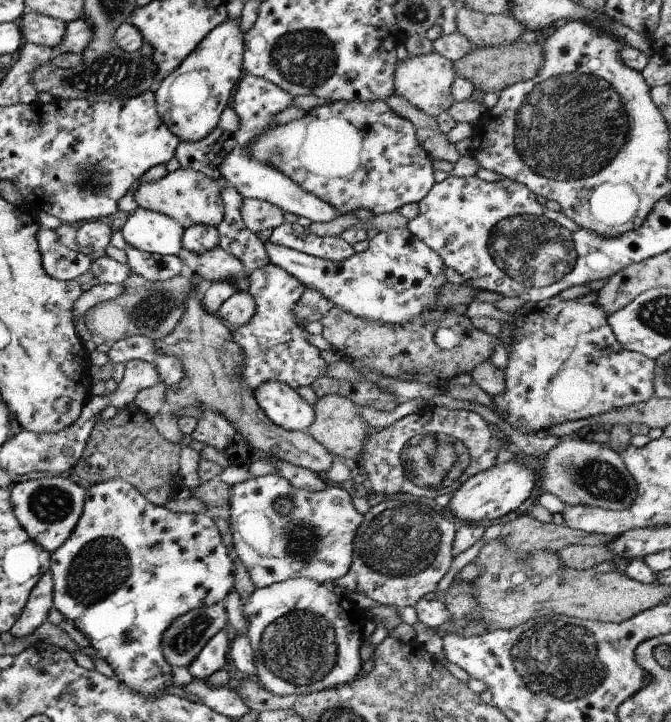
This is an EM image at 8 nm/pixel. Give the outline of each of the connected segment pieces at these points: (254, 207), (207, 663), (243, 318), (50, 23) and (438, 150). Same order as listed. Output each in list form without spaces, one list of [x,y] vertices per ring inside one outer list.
[[[242,198],[239,205],[239,216],[241,216],[244,227],[255,234],[265,232],[265,230],[275,230],[284,222],[280,208],[257,200],[257,198]]]
[[[228,626],[221,629],[189,662],[187,670],[193,680],[207,679],[213,672],[225,668],[227,665],[225,656],[227,656],[229,648],[230,634]]]
[[[235,291],[219,305],[216,315],[230,329],[234,329],[251,320],[254,308],[253,298],[249,296],[248,292]]]
[[[25,10],[17,23],[19,32],[26,42],[37,44],[37,46],[45,45],[50,49],[57,46],[65,34],[64,22],[37,14],[33,10]]]
[[[391,94],[383,102],[387,104],[389,110],[392,110],[397,116],[408,120],[413,125],[421,148],[425,150],[432,160],[457,162],[460,157],[459,152],[455,150],[454,144],[451,144],[445,135],[439,132],[437,121],[434,117],[411,106],[405,98],[399,95]]]

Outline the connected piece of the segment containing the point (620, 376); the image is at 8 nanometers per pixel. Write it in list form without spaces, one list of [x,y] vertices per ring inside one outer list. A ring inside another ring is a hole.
[[[593,291],[573,300],[553,296],[535,303],[525,301],[514,312],[509,312],[509,316],[515,318],[515,326],[511,326],[513,334],[504,343],[507,348],[507,365],[503,370],[505,390],[491,399],[493,412],[517,432],[541,434],[556,424],[589,416],[596,418],[610,410],[645,402],[654,395],[655,362],[635,351],[621,348],[596,300],[597,292]]]

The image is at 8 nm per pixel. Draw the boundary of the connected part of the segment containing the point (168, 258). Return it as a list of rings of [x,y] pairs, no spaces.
[[[129,244],[123,246],[130,270],[149,282],[169,280],[184,273],[177,255],[147,254]]]

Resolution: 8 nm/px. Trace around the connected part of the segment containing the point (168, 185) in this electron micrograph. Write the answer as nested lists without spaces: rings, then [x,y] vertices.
[[[177,168],[173,172],[167,172],[163,178],[155,182],[135,184],[132,188],[133,200],[137,202],[138,207],[173,218],[183,228],[189,228],[193,224],[207,224],[207,226],[215,227],[222,219],[224,211],[223,200],[219,196],[221,186],[227,186],[221,176],[213,180],[199,171]]]

